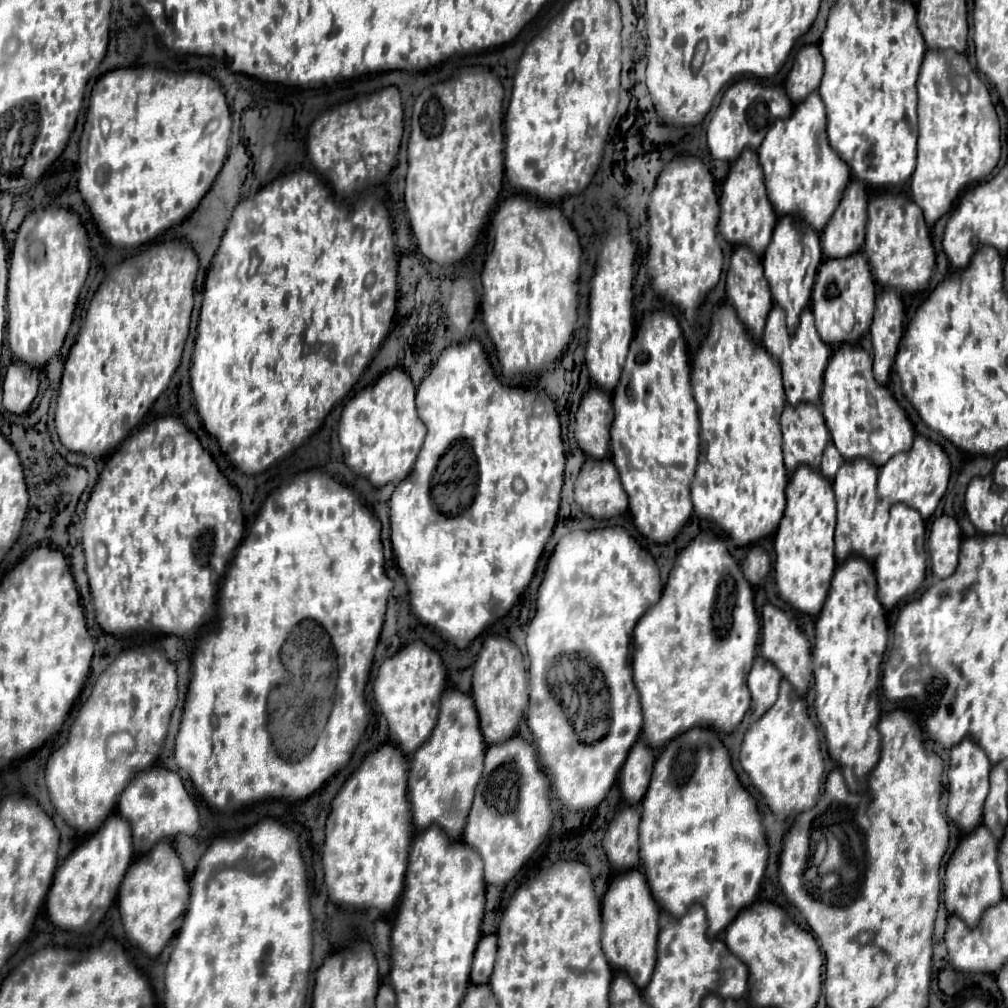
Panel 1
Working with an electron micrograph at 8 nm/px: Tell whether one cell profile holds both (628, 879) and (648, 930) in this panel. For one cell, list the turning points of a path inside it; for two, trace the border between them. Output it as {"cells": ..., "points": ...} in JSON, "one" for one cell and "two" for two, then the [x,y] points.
{"cells":"one","points":[[645,915],[644,925]]}

